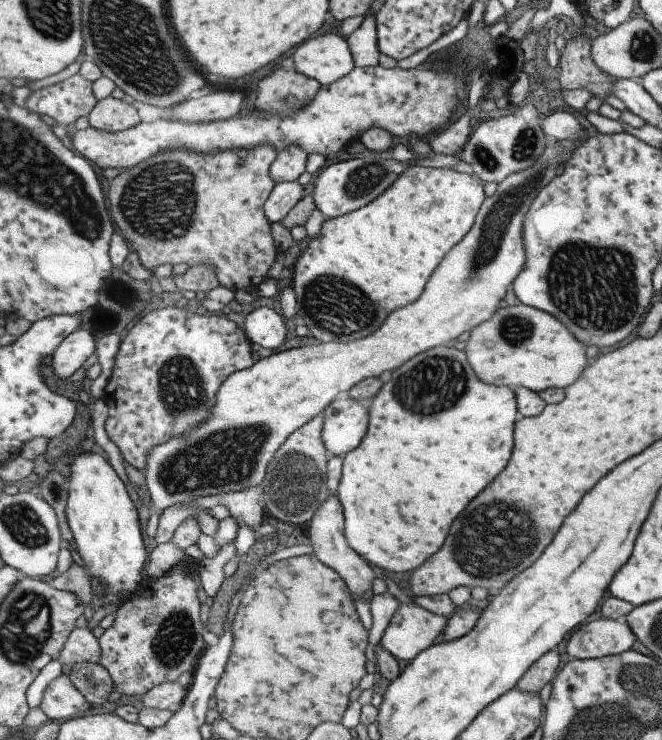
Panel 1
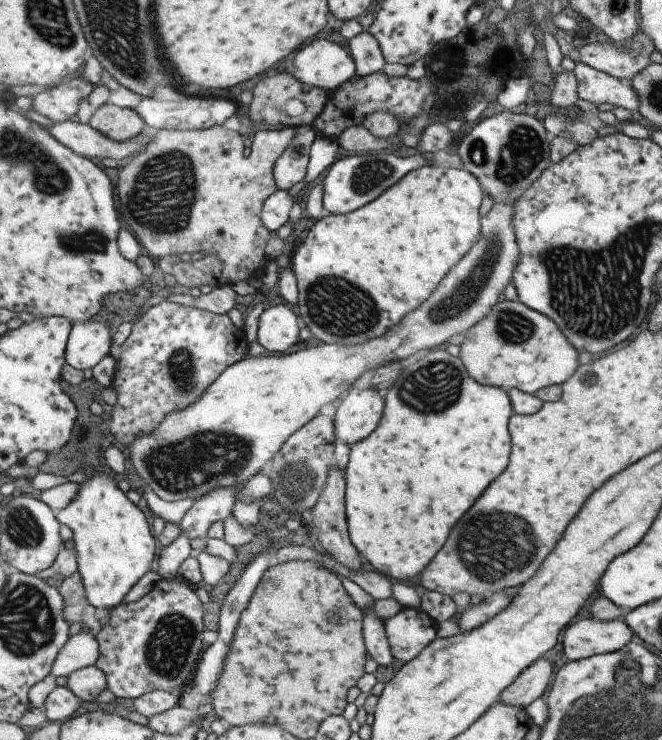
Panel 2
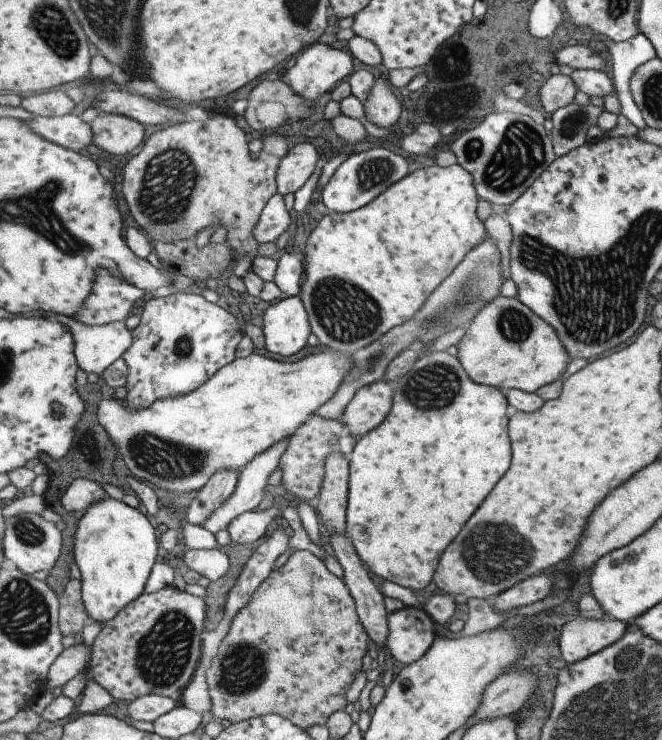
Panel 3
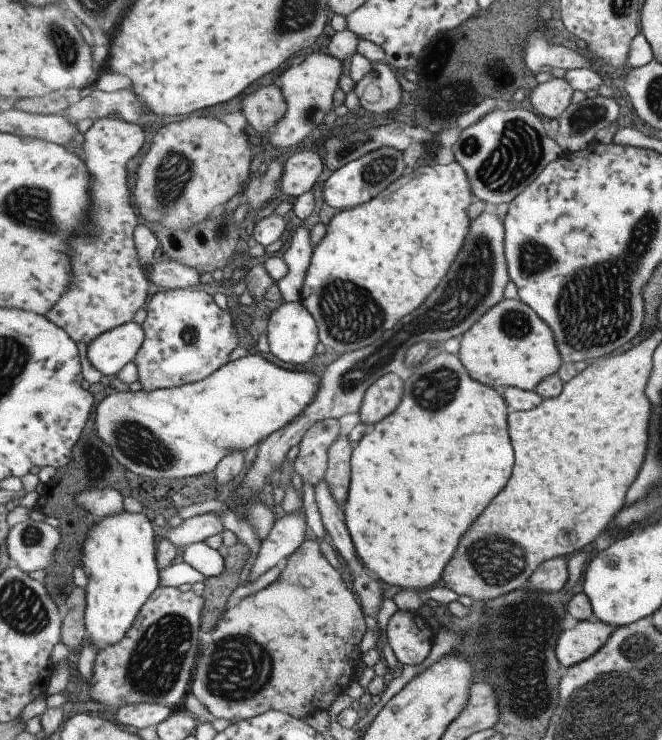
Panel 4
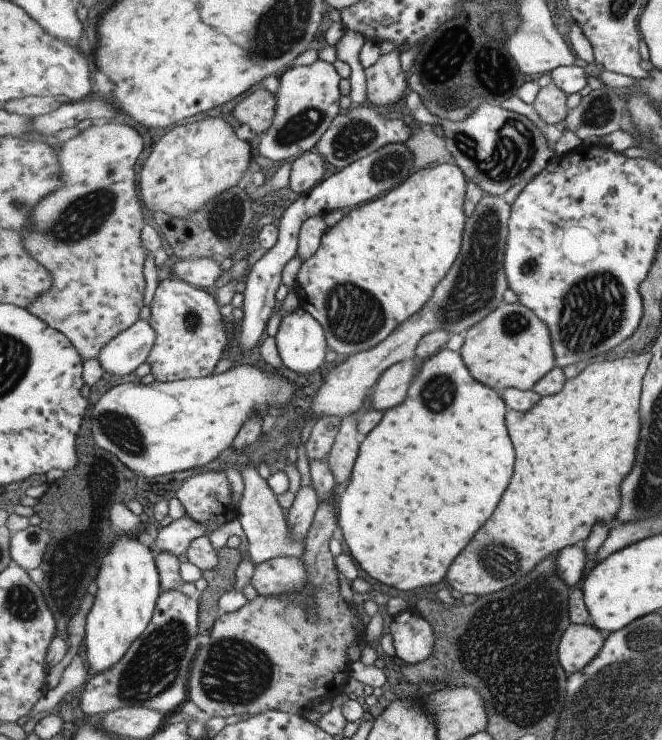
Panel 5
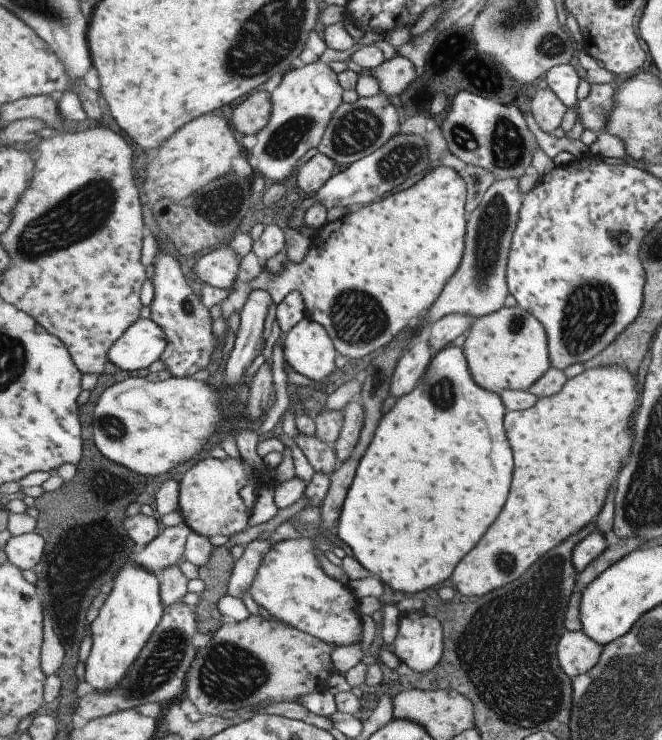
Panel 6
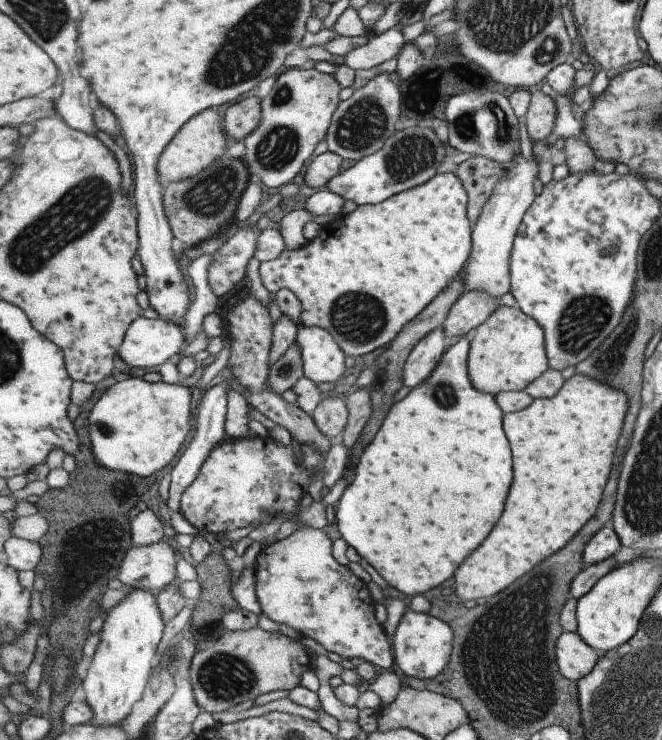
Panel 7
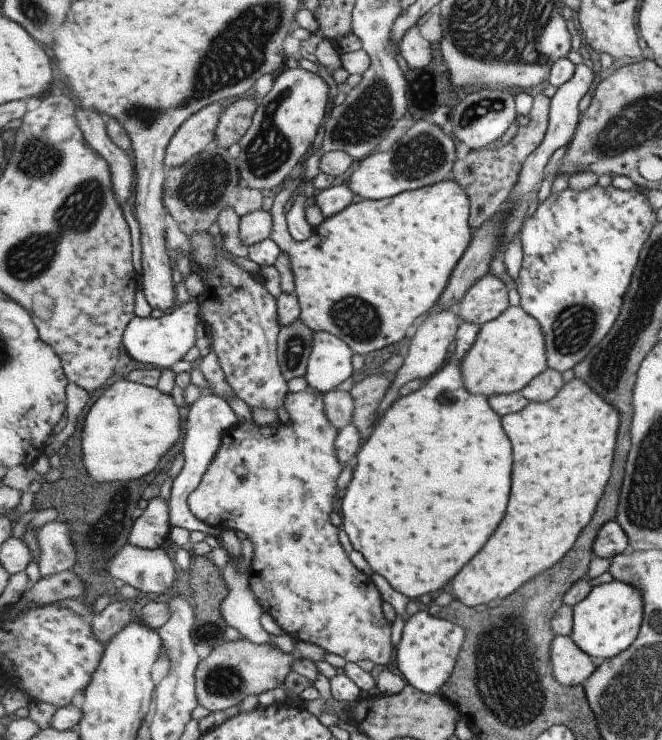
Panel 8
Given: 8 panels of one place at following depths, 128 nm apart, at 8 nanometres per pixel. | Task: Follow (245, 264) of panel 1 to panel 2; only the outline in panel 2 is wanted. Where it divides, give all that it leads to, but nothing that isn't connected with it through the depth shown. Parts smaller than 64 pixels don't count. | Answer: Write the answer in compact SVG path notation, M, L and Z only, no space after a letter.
M214 126L205 130L179 130L179 129L161 129L147 146L145 152L141 152L131 159L130 163L125 165L118 176L117 190L119 190L119 204L121 215L129 226L131 232L135 232L137 240L141 242L145 253L149 255L154 261L165 259L167 257L179 256L183 253L195 254L196 252L203 251L207 255L219 256L223 262L223 281L226 284L234 284L244 280L246 283L249 278L259 279L265 266L269 262L267 257L267 245L270 239L270 230L267 228L262 212L266 200L277 192L278 184L274 177L275 164L282 156L283 152L291 146L291 142L297 136L296 127L283 127L281 130L273 130L272 128L260 129L254 137L251 146L251 156L245 156L245 144L243 144L243 136L235 130L229 130L227 126Z

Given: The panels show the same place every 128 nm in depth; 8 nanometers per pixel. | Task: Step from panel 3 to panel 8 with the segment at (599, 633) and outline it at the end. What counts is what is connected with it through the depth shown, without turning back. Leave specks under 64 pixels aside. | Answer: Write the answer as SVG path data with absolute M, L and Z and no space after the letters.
M556 636L551 661L555 681L565 687L581 689L598 670L598 662L579 649L571 636Z

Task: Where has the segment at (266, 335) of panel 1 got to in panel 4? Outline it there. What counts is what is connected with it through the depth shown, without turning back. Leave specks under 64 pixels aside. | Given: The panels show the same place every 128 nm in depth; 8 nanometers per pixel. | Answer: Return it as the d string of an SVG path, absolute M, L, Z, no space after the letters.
M301 299L297 302L282 301L270 309L267 337L269 351L279 360L289 362L289 364L297 364L297 366L299 364L307 366L317 354L317 346L320 341L319 325Z

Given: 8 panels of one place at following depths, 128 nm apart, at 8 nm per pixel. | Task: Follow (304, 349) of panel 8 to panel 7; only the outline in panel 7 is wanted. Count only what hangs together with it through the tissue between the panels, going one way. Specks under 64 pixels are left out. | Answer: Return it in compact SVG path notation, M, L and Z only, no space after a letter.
M296 342L284 356L272 366L271 387L275 392L283 394L293 389L304 377L304 363L301 346Z

